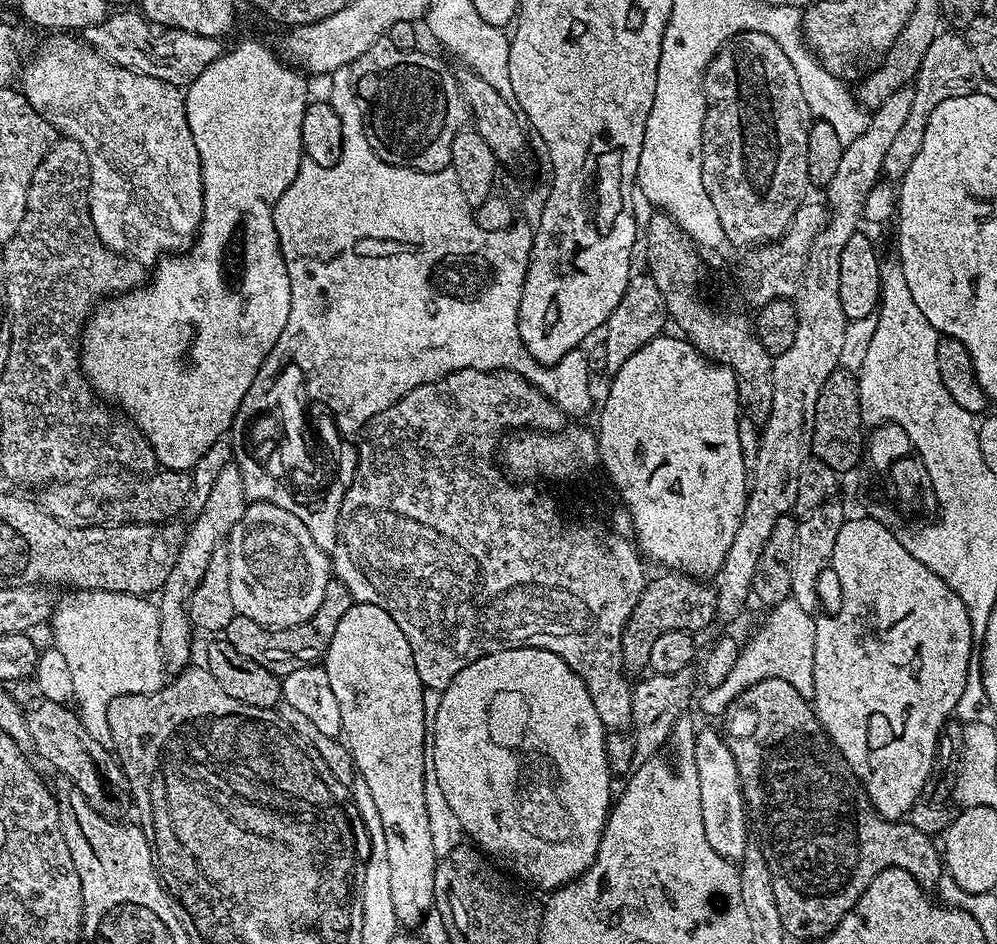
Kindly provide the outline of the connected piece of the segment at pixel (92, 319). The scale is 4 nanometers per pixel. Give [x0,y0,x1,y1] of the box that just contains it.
[79,40,310,472]

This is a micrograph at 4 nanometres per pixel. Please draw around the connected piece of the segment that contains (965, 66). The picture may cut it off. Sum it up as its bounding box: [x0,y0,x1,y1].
[883,30,981,182]

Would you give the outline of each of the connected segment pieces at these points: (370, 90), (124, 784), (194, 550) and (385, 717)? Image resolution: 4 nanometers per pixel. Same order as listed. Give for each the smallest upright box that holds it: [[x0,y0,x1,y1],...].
[[351,43,470,172],[25,702,130,818],[157,462,247,672],[322,603,438,925]]

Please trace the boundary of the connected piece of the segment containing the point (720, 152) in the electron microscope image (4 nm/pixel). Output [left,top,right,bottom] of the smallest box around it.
[699,32,814,249]

